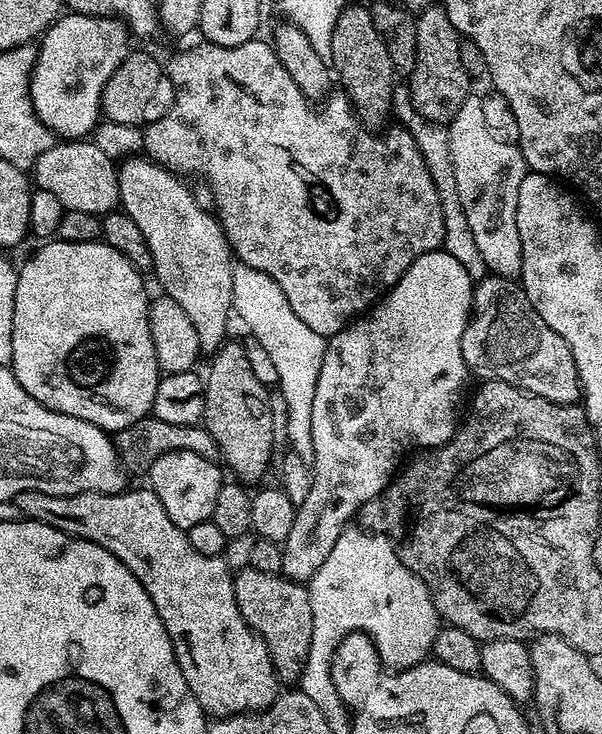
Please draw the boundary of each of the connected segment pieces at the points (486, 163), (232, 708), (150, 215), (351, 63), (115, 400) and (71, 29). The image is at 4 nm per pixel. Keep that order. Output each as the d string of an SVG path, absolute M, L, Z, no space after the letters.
M470 94L448 128L454 162L456 193L462 202L466 222L478 242L484 267L493 276L519 277L522 270L522 238L518 234L518 186L526 175L524 155L515 143L499 140L488 129L484 104Z
M143 487L136 488L133 492L131 490L123 492L83 492L73 496L47 496L41 492L23 492L16 496L15 504L24 518L49 524L65 532L67 536L77 536L83 540L94 542L106 550L110 550L110 554L117 556L122 562L122 566L126 566L126 570L130 570L130 574L134 574L134 578L138 578L142 590L146 590L146 594L150 594L150 598L154 602L154 610L158 610L158 618L162 618L162 626L166 626L166 634L174 646L176 661L182 670L182 678L186 678L186 686L190 686L194 698L200 703L200 707L204 709L209 717L238 716L241 712L260 712L264 708L270 707L276 697L280 695L282 685L276 676L276 671L270 658L270 650L266 646L266 642L244 621L242 614L238 610L238 602L234 598L233 569L229 568L223 556L198 554L198 550L194 550L194 546L190 546L187 531L174 526L174 522L170 522L170 514L166 514L166 510L162 510L162 502L158 502L158 498L153 494L151 487Z
M136 154L125 159L118 171L122 211L134 218L142 238L146 238L146 246L150 246L151 271L156 272L157 282L164 287L163 295L174 298L194 322L201 353L215 353L229 335L228 315L231 317L234 312L234 253L224 227L196 201L195 194L183 184L185 181L162 165Z
M351 4L342 8L334 26L331 63L339 87L340 84L344 87L341 88L343 95L348 97L361 124L365 128L380 130L389 123L388 111L391 113L394 108L394 69L386 50L386 42L382 42L382 34L378 34L378 26L374 26L374 18L370 18L368 8Z
M52 238L41 244L16 273L12 372L22 382L22 390L42 406L82 418L109 434L120 432L151 413L162 375L148 325L150 295L144 289L145 277L103 239L66 242Z
M61 15L39 37L36 64L32 67L32 78L28 82L28 93L38 118L52 131L53 137L64 140L85 139L101 123L100 95L114 70L130 55L128 40L130 33L123 20L115 16Z

